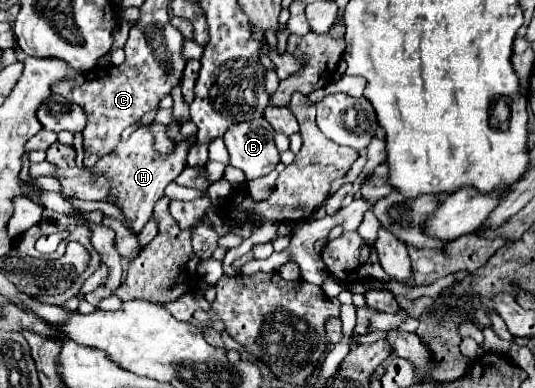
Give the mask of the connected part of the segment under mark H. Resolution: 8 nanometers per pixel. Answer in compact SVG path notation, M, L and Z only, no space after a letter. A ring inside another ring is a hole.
M140 126L130 134L126 142L120 142L110 154L102 156L90 168L78 168L74 148L59 141L52 144L52 148L48 148L46 162L56 166L56 172L52 176L60 182L62 186L60 194L64 198L110 202L122 212L130 230L138 234L144 228L144 224L150 220L156 200L164 196L164 188L184 170L188 150L190 146L182 142L174 146L174 152L170 156L158 156L154 150L154 138L150 130Z

